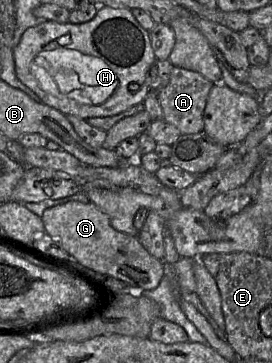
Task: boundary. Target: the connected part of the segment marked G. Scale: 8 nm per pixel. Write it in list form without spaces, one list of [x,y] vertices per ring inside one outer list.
[[[69,201],[46,209],[41,216],[45,233],[61,247],[82,267],[100,277],[113,277],[128,285],[143,291],[153,290],[158,287],[166,274],[163,260],[152,256],[139,241],[138,237],[115,230],[108,216],[93,203]]]

